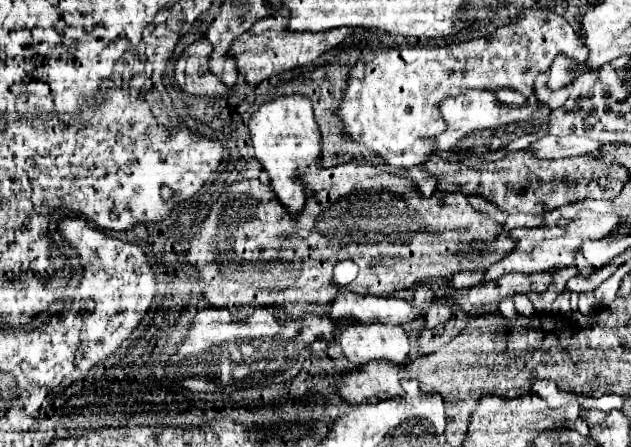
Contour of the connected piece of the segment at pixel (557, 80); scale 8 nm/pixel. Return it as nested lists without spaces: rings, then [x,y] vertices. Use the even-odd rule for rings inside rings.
[[[556,57],[556,61],[552,63],[552,69],[548,73],[548,87],[552,91],[556,91],[568,83],[568,67],[576,67],[576,63],[568,61],[568,57]]]

